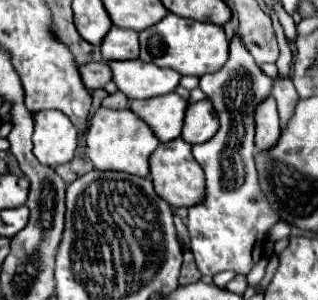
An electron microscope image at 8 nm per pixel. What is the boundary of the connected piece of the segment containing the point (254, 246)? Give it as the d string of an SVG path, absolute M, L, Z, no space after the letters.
M234 33L230 39L228 63L220 71L200 77L200 89L212 101L220 119L218 133L206 143L192 147L194 159L206 173L204 199L198 205L192 205L188 211L192 253L202 275L216 275L228 269L248 273L264 253L268 231L280 221L276 219L276 211L268 207L264 191L260 191L254 161L254 111L256 103L270 97L272 83L274 79L262 73L238 33Z

